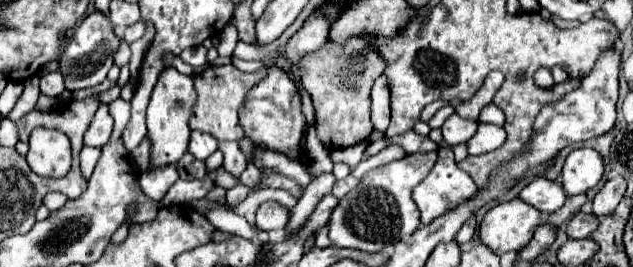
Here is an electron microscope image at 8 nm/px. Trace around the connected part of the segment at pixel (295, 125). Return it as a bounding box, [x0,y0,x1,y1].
[239,68,306,160]

